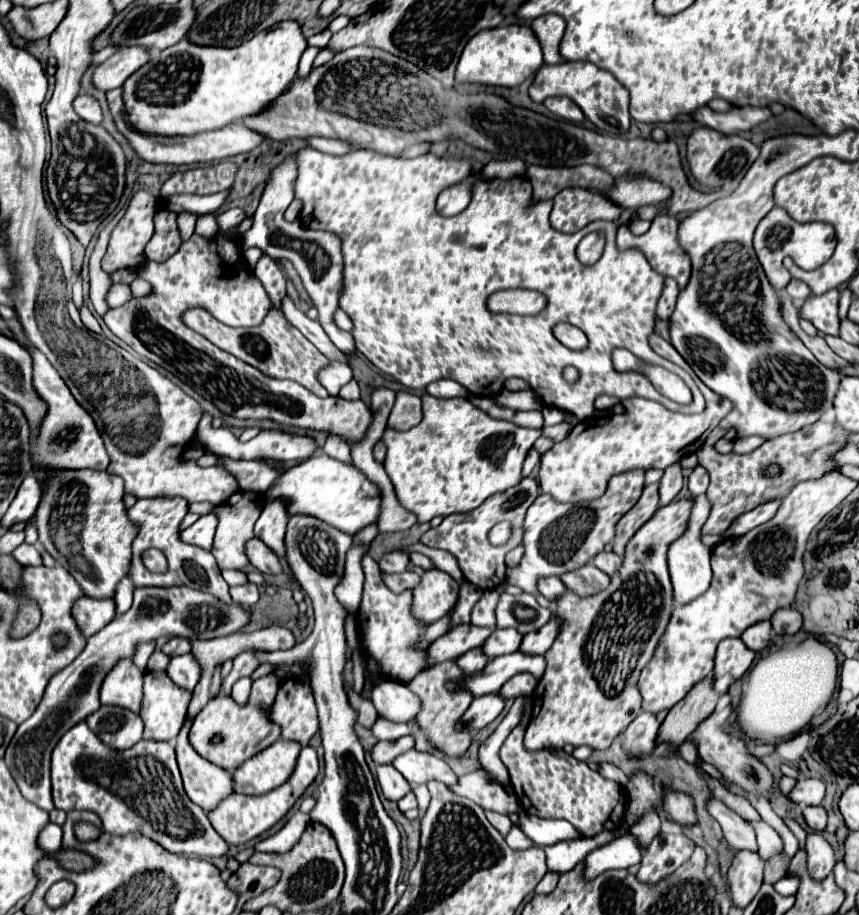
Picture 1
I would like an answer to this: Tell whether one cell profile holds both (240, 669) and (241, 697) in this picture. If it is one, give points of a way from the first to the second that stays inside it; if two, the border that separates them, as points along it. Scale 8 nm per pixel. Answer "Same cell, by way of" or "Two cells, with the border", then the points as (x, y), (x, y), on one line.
Two cells, with the border (230, 695), (233, 684), (235, 684), (235, 682), (237, 682), (239, 678), (250, 677)

